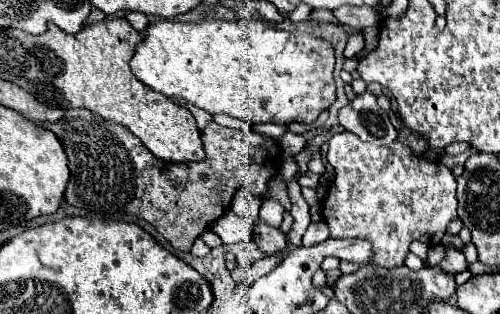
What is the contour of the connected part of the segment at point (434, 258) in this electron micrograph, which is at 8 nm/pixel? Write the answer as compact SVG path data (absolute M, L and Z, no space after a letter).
M438 244L438 246L430 246L430 250L428 250L428 258L426 258L426 264L432 266L432 268L436 268L436 266L440 264L440 260L444 258L444 252L446 252L446 248L444 248L442 244Z

